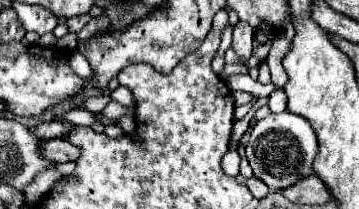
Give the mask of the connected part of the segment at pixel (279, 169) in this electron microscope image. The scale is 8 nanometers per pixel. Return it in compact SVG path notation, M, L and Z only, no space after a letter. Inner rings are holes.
M283 111L277 115L271 113L251 127L245 153L255 177L261 179L271 189L279 191L293 185L301 177L307 177L313 173L311 163L317 153L317 137L313 127L303 117L297 117L289 111Z

